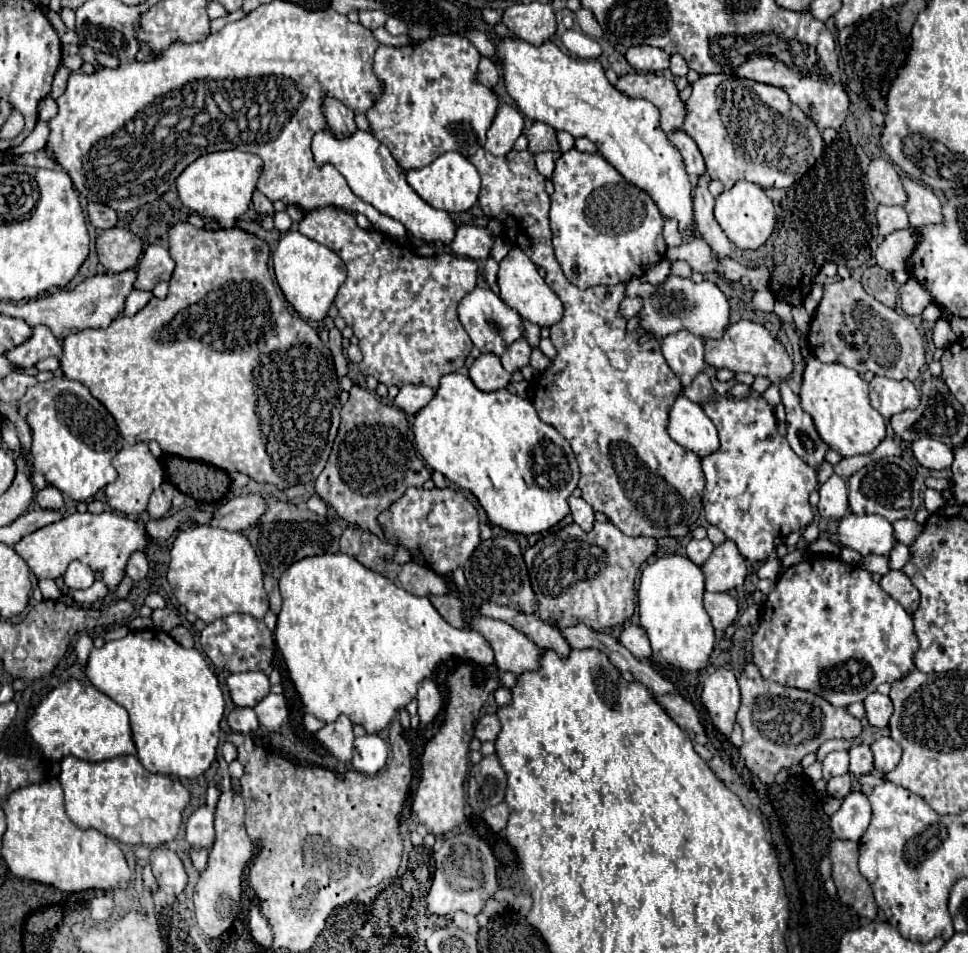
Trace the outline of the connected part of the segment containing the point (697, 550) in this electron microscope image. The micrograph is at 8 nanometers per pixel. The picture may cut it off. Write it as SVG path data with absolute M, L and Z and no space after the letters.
M708 537L706 539L692 539L688 543L688 547L686 547L686 555L696 565L702 565L710 557L712 549L714 549L714 545L712 545L712 541Z

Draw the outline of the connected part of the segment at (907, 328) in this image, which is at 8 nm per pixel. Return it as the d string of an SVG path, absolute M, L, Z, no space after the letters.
M854 279L826 283L822 289L824 297L810 321L806 339L816 359L824 363L842 363L856 369L860 375L872 371L888 379L918 379L920 367L926 361L926 343L910 317L876 301L864 291L862 283Z

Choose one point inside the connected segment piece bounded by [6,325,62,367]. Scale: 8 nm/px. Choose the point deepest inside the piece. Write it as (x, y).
(42, 344)

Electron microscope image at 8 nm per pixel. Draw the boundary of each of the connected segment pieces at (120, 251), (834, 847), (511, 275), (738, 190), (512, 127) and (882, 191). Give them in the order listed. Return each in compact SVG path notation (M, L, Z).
M112 227L98 235L96 253L106 271L122 273L136 267L142 255L142 241L128 229Z
M832 839L828 855L832 861L832 879L840 899L854 907L858 915L874 919L878 915L878 907L866 879L858 871L858 843Z
M512 247L508 255L500 261L500 271L498 271L498 287L500 287L500 297L506 305L516 309L524 319L540 325L540 327L552 327L558 323L564 315L564 305L560 297L546 285L544 277L540 277L536 265L532 259L518 247Z
M738 181L732 189L724 191L720 197L716 197L714 207L716 221L728 235L728 239L738 249L758 249L766 243L766 239L772 235L776 225L776 215L772 199L764 193L764 189L750 181Z
M500 105L492 127L488 129L488 139L484 143L484 149L492 155L506 155L514 141L520 137L524 129L524 117L522 113L512 105Z
M872 159L868 165L868 185L878 203L904 205L906 191L900 183L898 169L886 159Z

